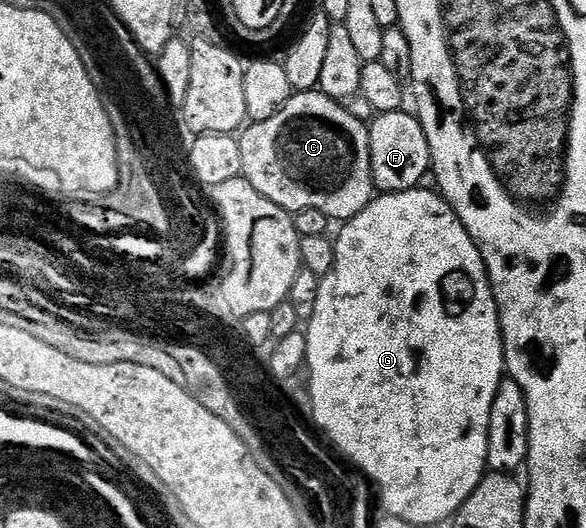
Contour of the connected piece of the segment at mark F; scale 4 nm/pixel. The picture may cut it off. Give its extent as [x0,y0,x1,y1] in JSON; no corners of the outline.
[369,109,432,194]

